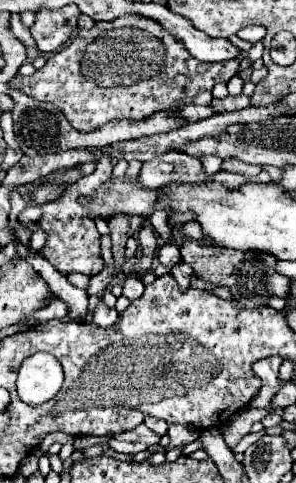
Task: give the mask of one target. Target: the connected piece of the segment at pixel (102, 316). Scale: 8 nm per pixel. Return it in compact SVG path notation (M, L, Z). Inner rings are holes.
M102 300L96 304L94 308L94 324L98 324L100 328L110 328L114 326L114 322L118 320L118 312L114 308L108 308Z

